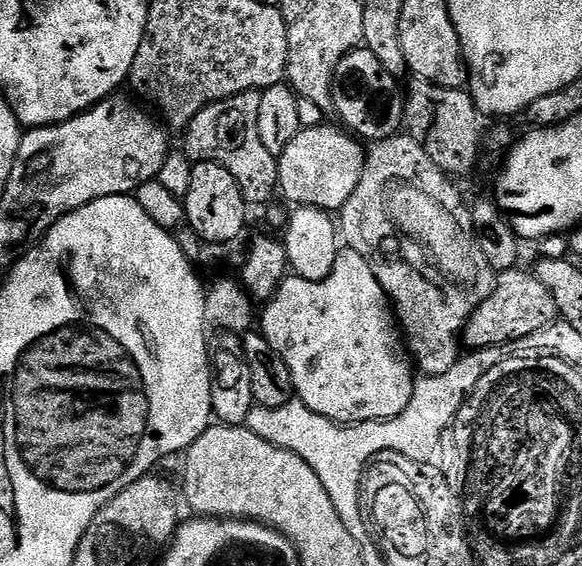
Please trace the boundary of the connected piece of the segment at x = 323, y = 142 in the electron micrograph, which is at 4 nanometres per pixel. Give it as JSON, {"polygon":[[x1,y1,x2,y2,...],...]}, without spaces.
{"polygon":[[324,123,317,128,302,128,285,151,278,154,278,194,289,201,293,207,315,207,328,213,338,212,347,199,353,195,359,183,362,169,366,165,364,146,344,130,337,130]]}

